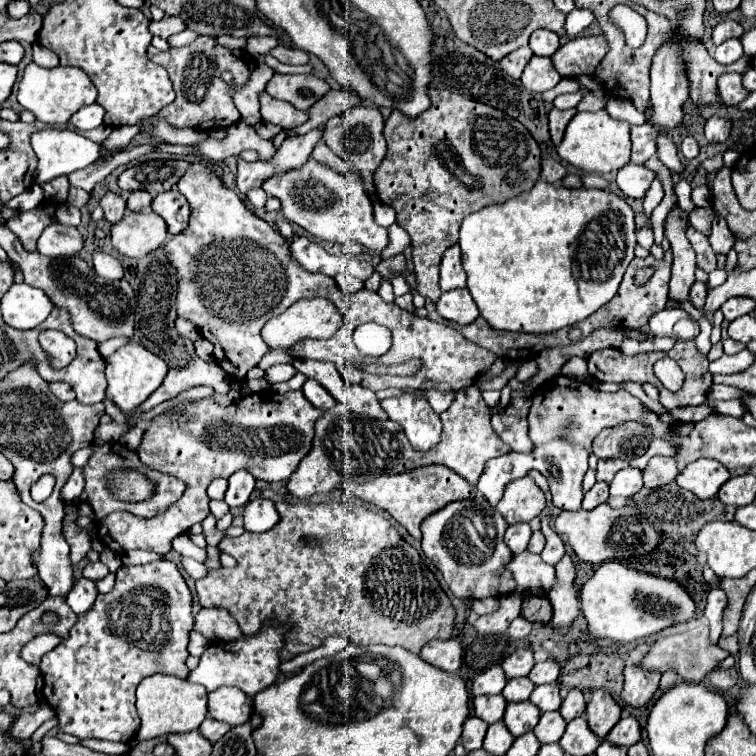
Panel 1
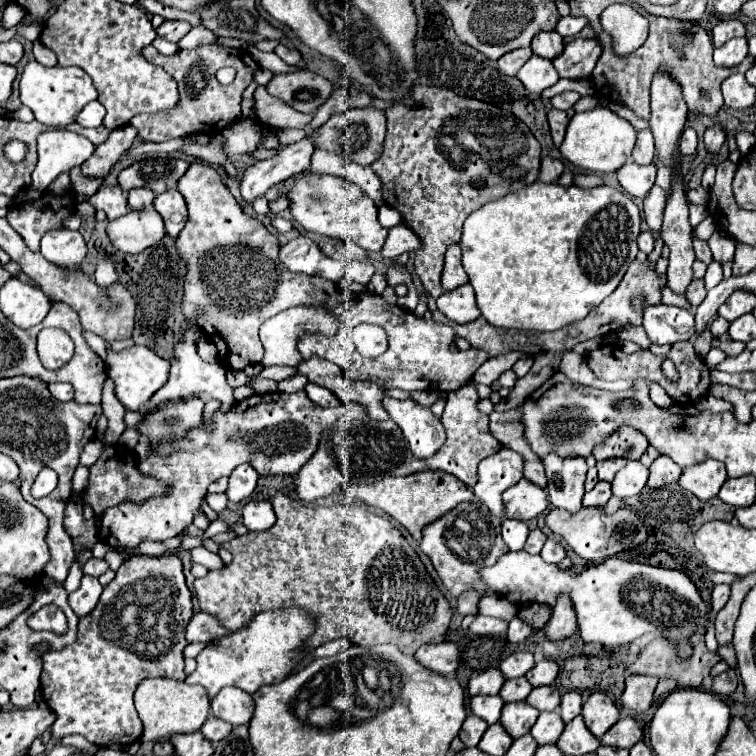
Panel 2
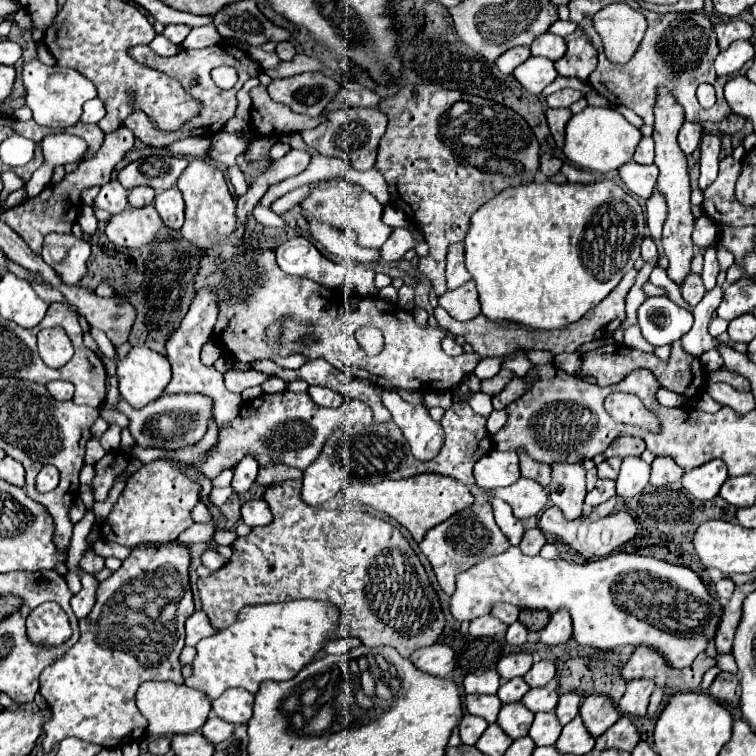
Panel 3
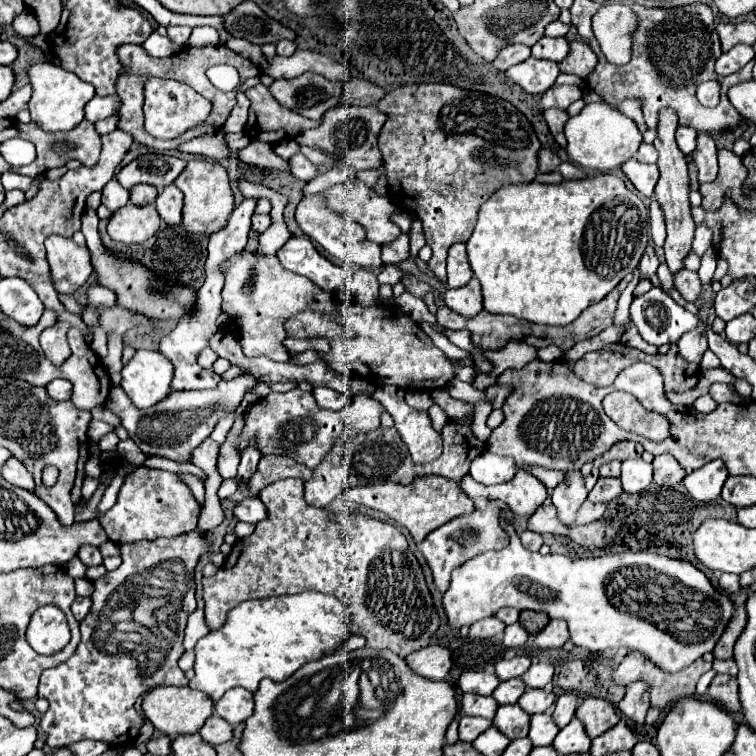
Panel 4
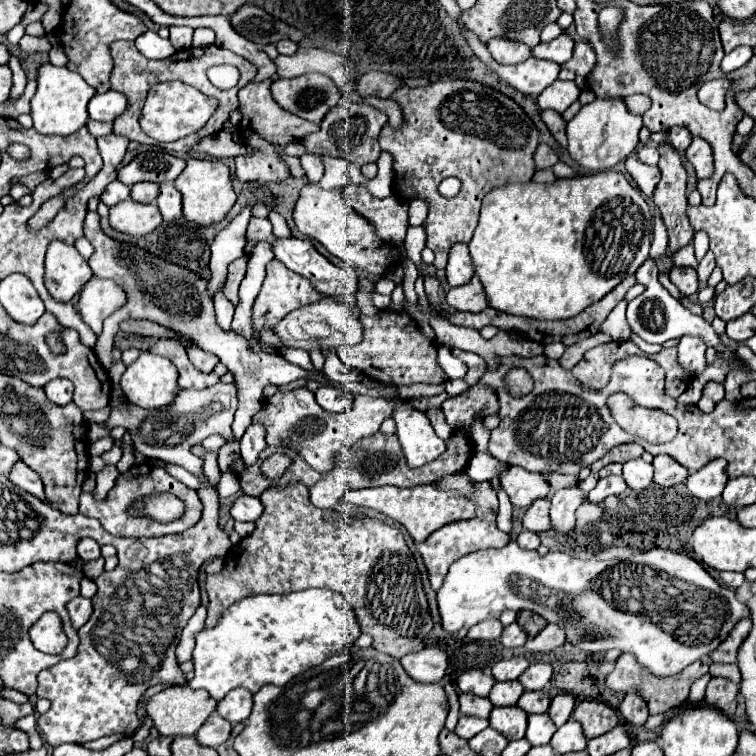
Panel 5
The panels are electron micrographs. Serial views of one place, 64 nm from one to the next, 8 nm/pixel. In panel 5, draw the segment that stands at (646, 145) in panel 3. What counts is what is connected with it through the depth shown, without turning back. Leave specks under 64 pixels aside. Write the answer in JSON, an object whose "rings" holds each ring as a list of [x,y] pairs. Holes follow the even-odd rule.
{"rings":[[[642,146],[642,150],[638,152],[638,158],[644,162],[644,164],[650,164],[650,166],[656,166],[658,164],[658,150],[654,146]]]}

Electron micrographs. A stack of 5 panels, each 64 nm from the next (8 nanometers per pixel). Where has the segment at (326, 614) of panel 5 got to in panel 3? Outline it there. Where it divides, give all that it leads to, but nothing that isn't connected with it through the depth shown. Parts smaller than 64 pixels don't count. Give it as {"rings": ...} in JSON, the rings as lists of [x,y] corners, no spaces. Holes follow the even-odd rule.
{"rings":[[[302,598],[302,600],[290,600],[290,602],[278,602],[278,604],[256,604],[246,606],[238,612],[236,622],[230,628],[224,628],[216,632],[214,636],[208,636],[196,644],[196,658],[192,662],[194,674],[186,678],[186,686],[202,690],[208,694],[210,700],[216,700],[224,690],[228,688],[246,688],[248,692],[256,692],[262,680],[290,680],[300,672],[306,664],[310,664],[316,654],[332,640],[336,634],[340,620],[340,608],[328,600],[314,600],[314,598]]]}

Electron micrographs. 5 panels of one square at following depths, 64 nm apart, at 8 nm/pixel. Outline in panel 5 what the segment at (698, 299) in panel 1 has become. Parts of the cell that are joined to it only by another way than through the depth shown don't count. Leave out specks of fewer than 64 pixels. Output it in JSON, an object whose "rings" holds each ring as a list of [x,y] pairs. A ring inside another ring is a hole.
{"rings":[[[672,266],[670,270],[670,280],[676,284],[676,288],[684,294],[690,296],[698,290],[698,278],[696,278],[696,270],[694,268],[680,268],[680,266]]]}

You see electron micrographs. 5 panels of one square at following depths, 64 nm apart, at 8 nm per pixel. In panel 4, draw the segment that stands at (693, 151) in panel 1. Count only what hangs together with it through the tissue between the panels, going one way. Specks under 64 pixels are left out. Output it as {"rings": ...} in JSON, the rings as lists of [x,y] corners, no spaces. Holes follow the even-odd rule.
{"rings":[[[678,126],[678,130],[676,130],[676,144],[688,156],[692,152],[692,148],[696,146],[696,130],[692,130],[688,126]]]}

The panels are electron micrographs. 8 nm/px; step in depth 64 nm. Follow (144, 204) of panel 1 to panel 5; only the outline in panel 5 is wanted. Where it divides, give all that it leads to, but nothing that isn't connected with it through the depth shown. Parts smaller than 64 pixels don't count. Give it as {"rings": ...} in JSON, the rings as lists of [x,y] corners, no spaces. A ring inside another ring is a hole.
{"rings":[[[140,182],[132,186],[132,200],[136,202],[156,202],[160,186],[156,182]]]}

